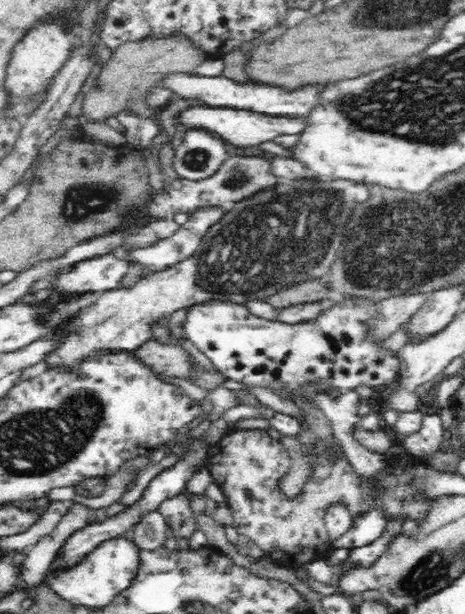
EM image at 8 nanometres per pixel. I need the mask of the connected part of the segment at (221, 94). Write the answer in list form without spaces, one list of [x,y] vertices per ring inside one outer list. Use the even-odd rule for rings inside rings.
[[[167,73],[161,77],[160,85],[171,90],[181,99],[199,100],[201,105],[221,108],[247,109],[257,113],[266,113],[277,117],[302,117],[309,113],[317,101],[321,87],[303,86],[294,90],[285,90],[267,84],[251,83],[241,84],[224,76],[199,77],[194,73]]]

